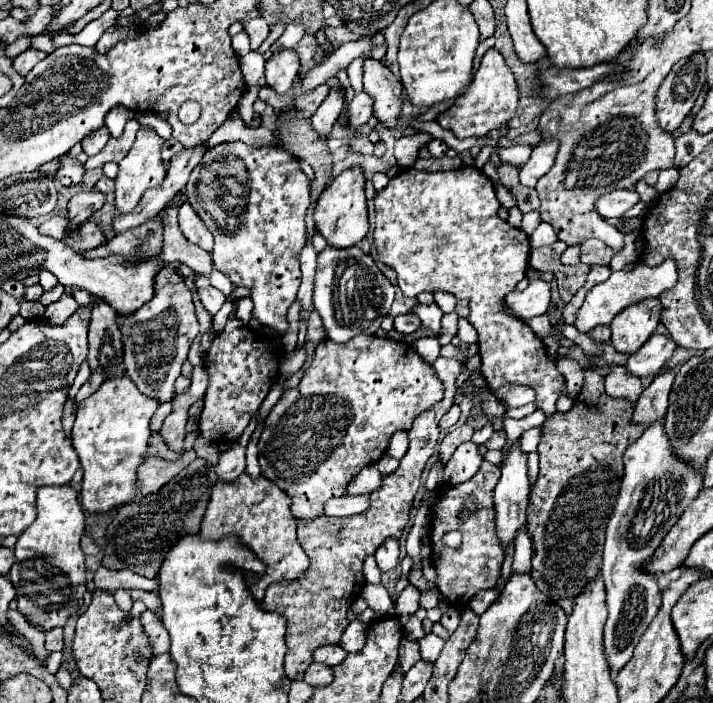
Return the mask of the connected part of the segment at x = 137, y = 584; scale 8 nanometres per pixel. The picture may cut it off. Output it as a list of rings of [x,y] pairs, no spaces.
[[[98,568],[94,572],[94,584],[102,586],[108,592],[116,592],[118,588],[138,588],[138,590],[150,590],[156,592],[158,590],[158,580],[146,580],[134,572],[110,572],[106,568]]]

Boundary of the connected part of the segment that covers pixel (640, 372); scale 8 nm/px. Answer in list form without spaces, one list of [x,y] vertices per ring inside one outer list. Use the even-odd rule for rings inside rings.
[[[650,336],[650,340],[628,358],[626,368],[638,378],[654,378],[672,358],[678,344],[670,336]]]

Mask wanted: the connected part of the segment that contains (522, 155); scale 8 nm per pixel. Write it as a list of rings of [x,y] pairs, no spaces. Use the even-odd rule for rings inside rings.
[[[516,144],[516,146],[510,146],[510,148],[504,148],[504,146],[496,146],[498,150],[498,156],[506,162],[510,162],[512,166],[516,168],[522,168],[522,164],[530,158],[530,152],[532,152],[532,146],[526,146],[526,144]]]

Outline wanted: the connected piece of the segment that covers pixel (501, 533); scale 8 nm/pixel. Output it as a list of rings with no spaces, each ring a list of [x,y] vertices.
[[[518,442],[506,456],[502,466],[502,478],[494,490],[496,502],[496,534],[506,550],[514,540],[520,528],[526,526],[526,506],[528,506],[528,472],[526,472],[526,454],[522,454]]]

